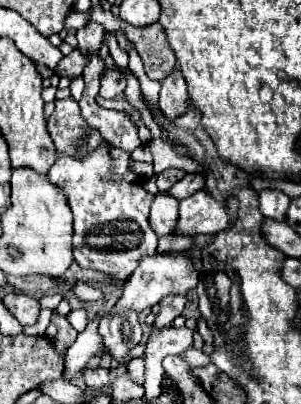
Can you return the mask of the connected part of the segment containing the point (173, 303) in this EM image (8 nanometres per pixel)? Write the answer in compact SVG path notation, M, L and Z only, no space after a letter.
M167 297L163 303L159 303L159 307L161 307L161 311L157 313L157 319L155 319L155 325L159 327L169 327L171 325L171 321L177 317L177 315L181 315L181 311L183 311L183 307L185 307L185 301L187 301L187 297Z

